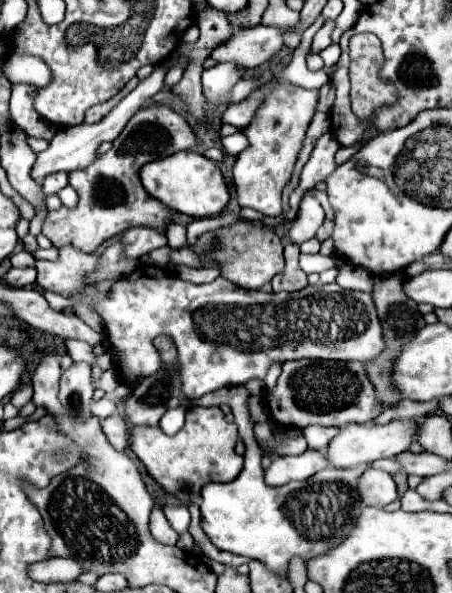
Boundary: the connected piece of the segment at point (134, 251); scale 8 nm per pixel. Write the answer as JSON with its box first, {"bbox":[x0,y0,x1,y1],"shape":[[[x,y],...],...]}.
{"bbox":[122,228,168,258],"shape":[[[130,228],[122,234],[122,242],[124,242],[124,252],[130,258],[140,258],[142,254],[148,254],[156,248],[162,248],[168,244],[166,240],[166,232],[158,232],[154,228]]]}

